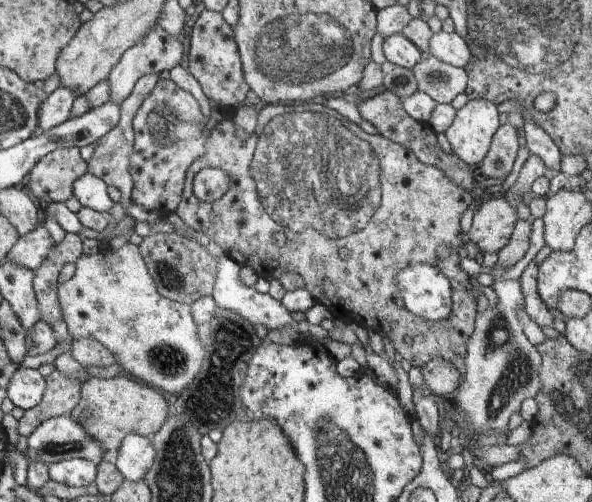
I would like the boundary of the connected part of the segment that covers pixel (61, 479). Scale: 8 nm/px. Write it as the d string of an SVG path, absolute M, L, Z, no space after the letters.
M66 459L47 466L50 481L66 486L86 486L95 480L97 464L86 459Z

